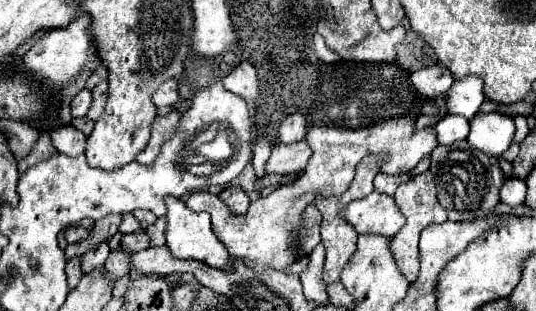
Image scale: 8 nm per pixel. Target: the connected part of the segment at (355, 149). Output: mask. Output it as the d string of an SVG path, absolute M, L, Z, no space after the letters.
M408 116L392 118L378 122L366 128L340 128L340 126L310 126L306 140L312 148L312 158L304 170L304 174L292 182L284 184L268 196L260 196L254 200L246 212L246 216L232 216L228 206L210 192L192 192L186 200L188 208L194 212L208 212L212 216L212 226L218 238L228 248L230 256L242 258L248 266L256 270L284 270L298 258L298 228L302 222L304 208L320 196L340 196L352 182L356 174L356 166L368 154L384 154L388 160L384 162L384 174L404 174L410 172L422 158L428 158L432 150L438 146L436 130L416 130L416 122Z

